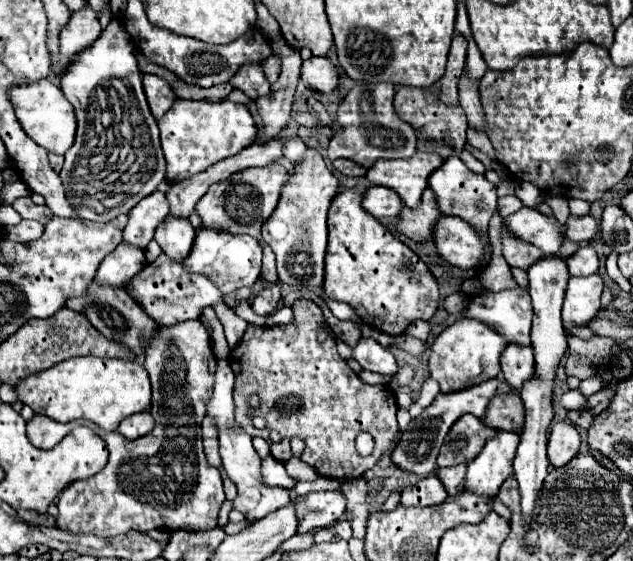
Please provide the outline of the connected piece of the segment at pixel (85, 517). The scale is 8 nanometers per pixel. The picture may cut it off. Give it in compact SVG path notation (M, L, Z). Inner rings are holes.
M191 320L179 326L159 326L145 342L147 354L143 366L153 386L151 414L155 418L155 428L149 434L127 440L117 430L107 432L87 420L59 424L43 414L35 414L27 422L27 436L37 448L49 450L55 438L67 436L75 426L89 426L105 440L109 450L109 462L101 472L89 480L69 484L59 494L57 524L61 530L109 538L129 530L149 532L191 526L195 532L201 532L217 526L219 508L225 502L223 480L219 470L207 462L201 444L201 422L207 412L217 366L209 330L199 320Z

